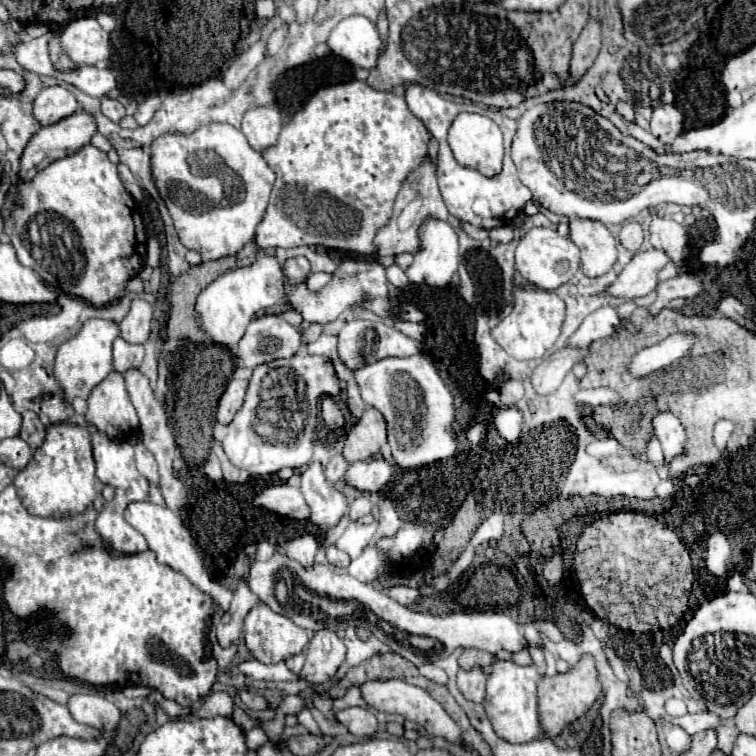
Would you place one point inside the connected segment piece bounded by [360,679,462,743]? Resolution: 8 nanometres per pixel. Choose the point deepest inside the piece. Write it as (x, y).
(393, 695)

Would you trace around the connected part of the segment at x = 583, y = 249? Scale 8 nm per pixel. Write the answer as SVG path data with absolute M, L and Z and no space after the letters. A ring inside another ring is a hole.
M572 217L570 239L580 249L580 269L586 277L600 277L616 263L616 241L604 223Z

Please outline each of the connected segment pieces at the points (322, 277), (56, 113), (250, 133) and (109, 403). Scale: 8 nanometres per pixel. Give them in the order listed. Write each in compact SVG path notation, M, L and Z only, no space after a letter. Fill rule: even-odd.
M312 273L312 275L306 279L306 285L308 285L310 291L318 291L318 289L322 289L328 281L330 281L330 275L326 275L326 273Z
M52 85L40 91L34 101L34 117L42 125L58 123L60 119L78 111L78 99L62 85Z
M276 105L248 109L242 121L242 133L256 151L274 145L280 135L280 129L282 129L282 115Z
M112 371L112 375L92 389L86 421L112 439L126 439L138 427L138 415L124 387L124 377L118 371Z

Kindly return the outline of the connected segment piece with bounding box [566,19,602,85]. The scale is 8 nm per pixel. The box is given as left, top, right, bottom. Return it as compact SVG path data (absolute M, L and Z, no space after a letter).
M590 19L574 43L572 75L570 75L566 85L578 81L594 65L600 49L602 49L602 23L596 19Z

